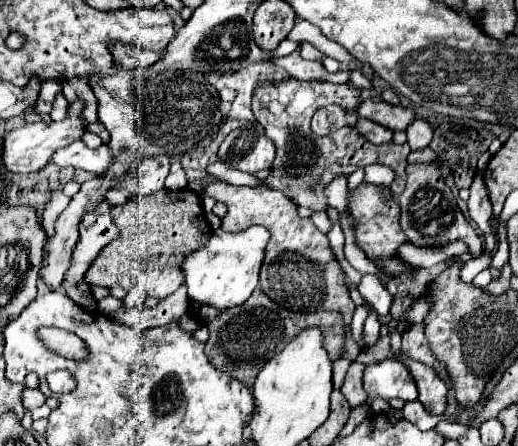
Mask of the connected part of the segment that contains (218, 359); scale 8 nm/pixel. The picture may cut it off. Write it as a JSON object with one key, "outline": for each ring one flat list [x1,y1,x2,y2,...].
{"outline":[[257,289,249,301,245,301,239,307,227,309,221,317,211,321,207,325,209,329,209,341,205,345,205,353,209,361,221,369,227,371,231,377,239,379,247,387,253,385,257,373,263,369,263,365,277,353,281,347,289,343,291,337,295,337,299,331,309,327,321,327,325,333,325,349,329,351,329,357,335,361,343,357,345,353,345,323,343,315,337,311,317,311,317,313,293,313,277,303,273,303,261,289]]}

